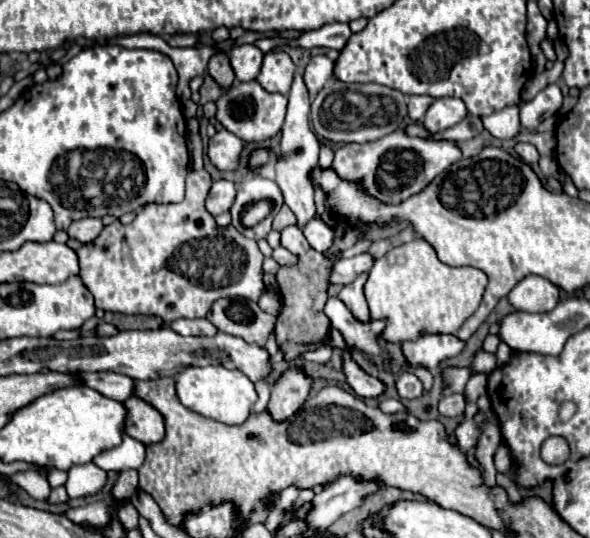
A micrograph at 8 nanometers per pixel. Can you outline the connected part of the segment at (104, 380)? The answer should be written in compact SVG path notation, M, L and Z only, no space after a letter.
M80 372L76 376L80 384L120 402L130 398L134 390L134 380L128 376L120 376L116 372Z

